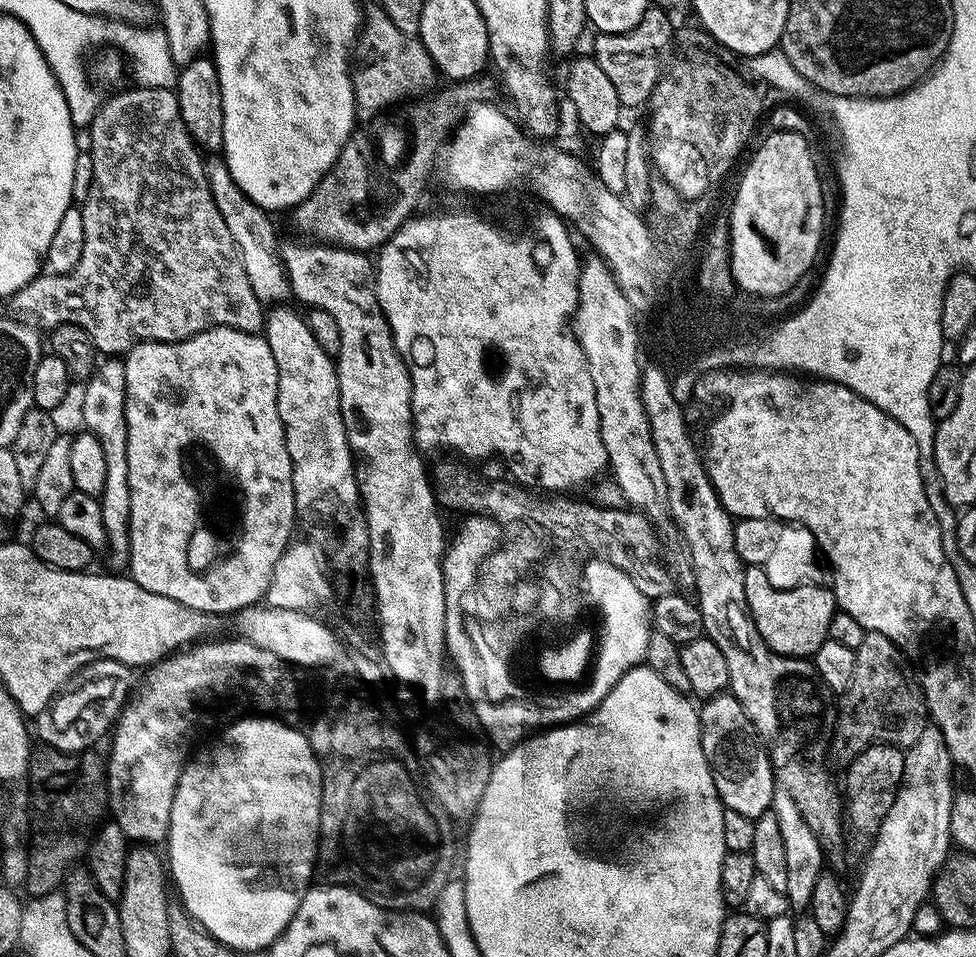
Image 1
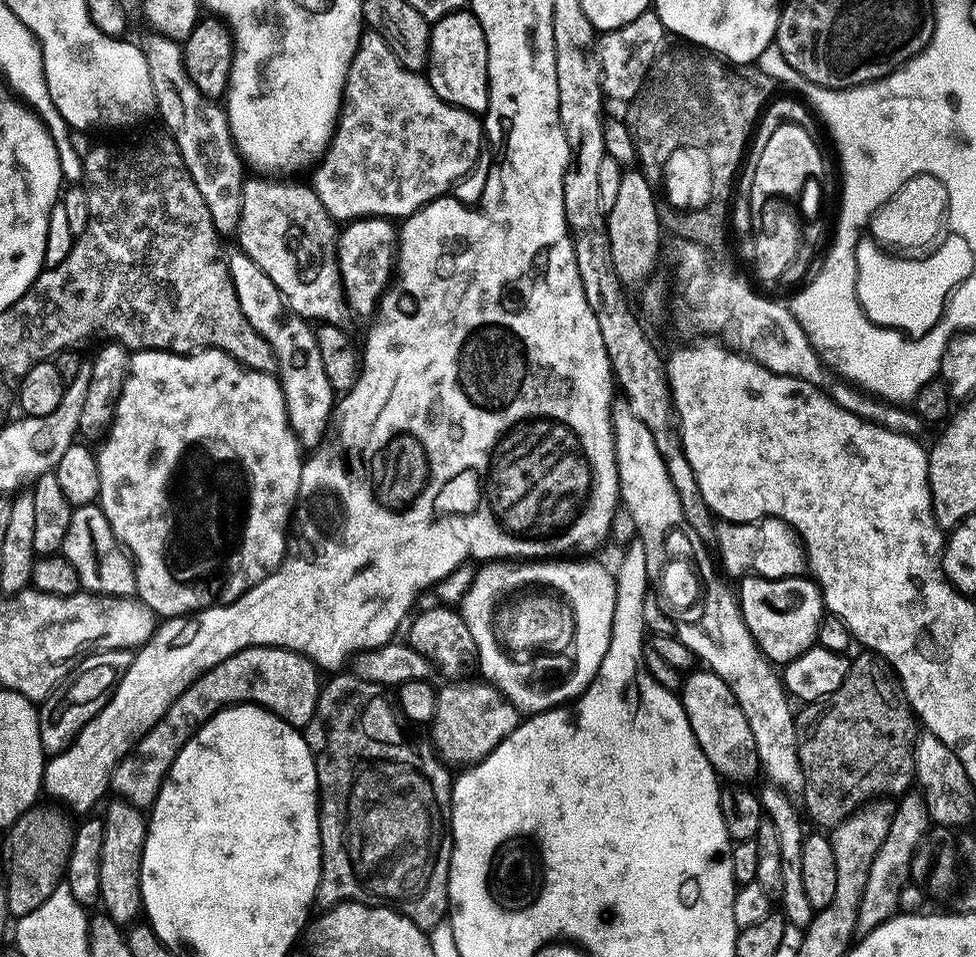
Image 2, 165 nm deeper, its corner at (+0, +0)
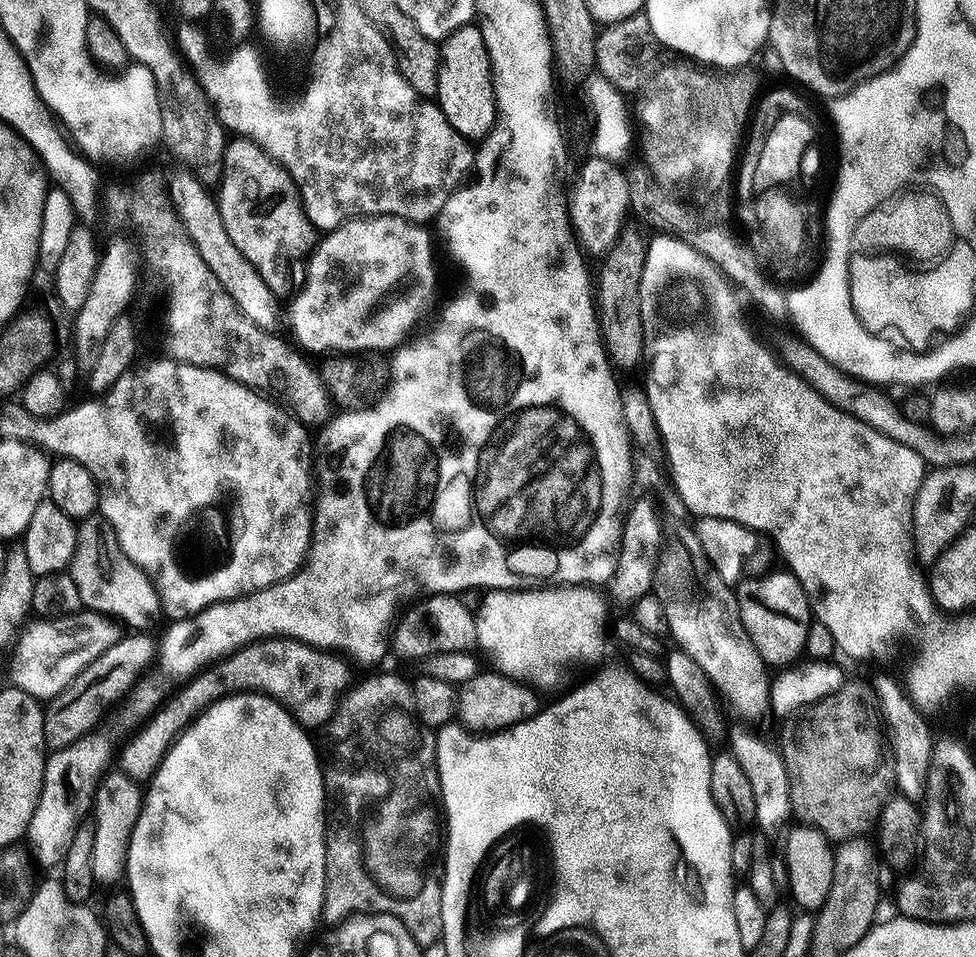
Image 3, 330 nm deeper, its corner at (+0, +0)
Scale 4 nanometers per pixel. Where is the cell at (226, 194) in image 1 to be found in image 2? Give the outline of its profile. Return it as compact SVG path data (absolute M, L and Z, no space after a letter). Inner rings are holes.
M148 34L148 37L142 40L142 47L146 66L150 66L150 82L154 82L156 112L164 119L163 127L168 135L174 138L174 142L182 154L182 162L186 162L186 170L190 170L190 178L194 178L194 186L198 186L198 191L206 201L206 207L210 209L210 218L214 218L216 229L221 234L235 233L240 226L240 215L243 208L242 190L246 179L246 173L244 173L246 161L240 151L236 149L235 142L232 141L227 111L217 101L207 100L202 94L202 90L198 90L198 86L194 86L194 82L190 82L190 74L186 74L184 65L184 50L177 41L165 36Z

